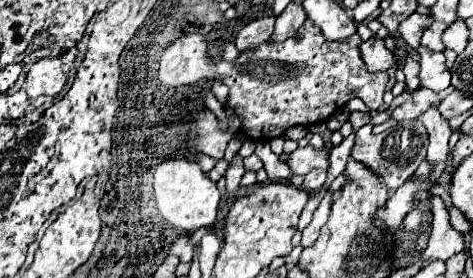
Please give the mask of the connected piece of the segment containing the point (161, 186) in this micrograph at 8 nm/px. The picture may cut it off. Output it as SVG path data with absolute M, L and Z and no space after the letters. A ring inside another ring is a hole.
M186 158L164 160L154 170L152 188L154 188L154 198L158 200L154 204L158 206L160 216L172 228L180 230L180 234L198 230L202 226L210 228L214 224L216 212L218 212L218 202L220 202L220 192L218 192L216 184L200 170L196 160L186 160ZM172 190L174 190L174 206L172 206Z

